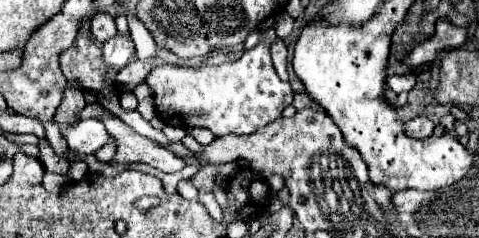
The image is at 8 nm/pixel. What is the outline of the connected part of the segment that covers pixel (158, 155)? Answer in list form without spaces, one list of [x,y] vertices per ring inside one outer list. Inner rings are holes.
[[[103,116],[105,128],[117,140],[117,150],[111,164],[127,164],[127,162],[147,162],[153,168],[163,172],[179,172],[185,168],[183,160],[173,152],[153,144],[149,138],[139,136],[133,128],[129,128],[117,116]]]

